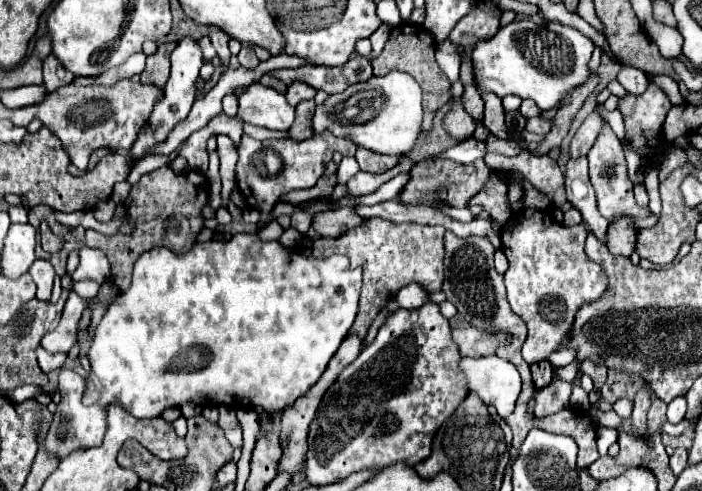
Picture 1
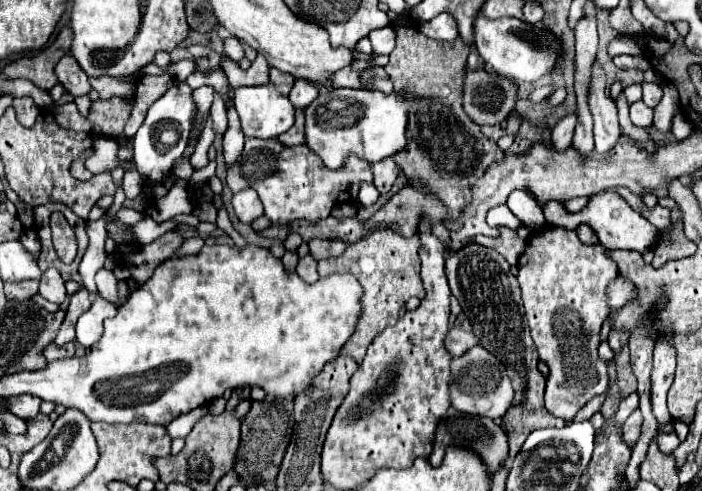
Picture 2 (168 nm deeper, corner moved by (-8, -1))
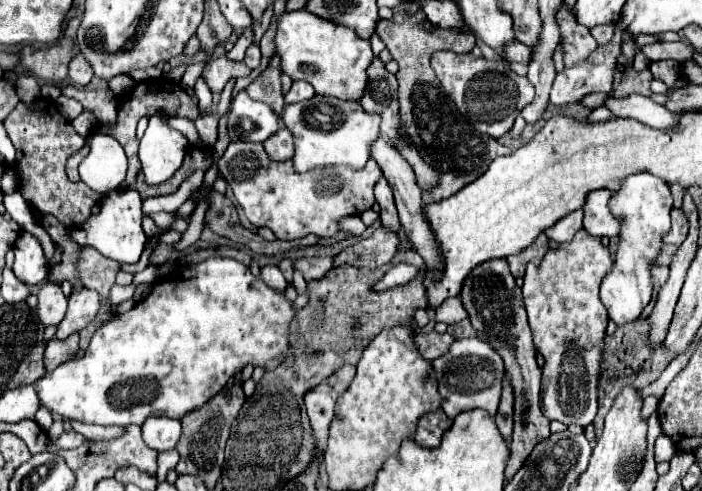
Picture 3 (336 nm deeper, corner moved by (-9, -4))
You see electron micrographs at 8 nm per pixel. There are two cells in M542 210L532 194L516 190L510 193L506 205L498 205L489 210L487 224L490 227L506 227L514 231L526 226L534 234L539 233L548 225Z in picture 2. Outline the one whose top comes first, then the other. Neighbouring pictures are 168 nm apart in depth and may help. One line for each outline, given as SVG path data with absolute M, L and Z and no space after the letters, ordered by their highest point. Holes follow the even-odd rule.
M516 190L511 192L507 198L506 205L510 208L519 220L524 222L524 225L530 228L531 231L539 233L543 228L547 227L548 222L544 218L542 207L539 206L536 199L529 192L524 190Z
M498 205L491 208L487 214L487 224L490 227L506 227L517 231L518 228L524 227L524 222L511 212L508 205Z

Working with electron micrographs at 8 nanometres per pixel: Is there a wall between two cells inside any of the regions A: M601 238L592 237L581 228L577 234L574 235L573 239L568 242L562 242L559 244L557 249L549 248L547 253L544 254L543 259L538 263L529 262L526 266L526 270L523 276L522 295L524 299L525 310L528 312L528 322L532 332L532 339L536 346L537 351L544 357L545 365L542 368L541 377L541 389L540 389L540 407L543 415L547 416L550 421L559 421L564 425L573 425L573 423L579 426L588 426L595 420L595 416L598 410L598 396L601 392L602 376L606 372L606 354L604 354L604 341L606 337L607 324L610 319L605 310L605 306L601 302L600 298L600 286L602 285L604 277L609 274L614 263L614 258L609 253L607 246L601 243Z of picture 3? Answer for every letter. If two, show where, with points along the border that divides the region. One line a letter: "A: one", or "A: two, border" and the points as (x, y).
A: one

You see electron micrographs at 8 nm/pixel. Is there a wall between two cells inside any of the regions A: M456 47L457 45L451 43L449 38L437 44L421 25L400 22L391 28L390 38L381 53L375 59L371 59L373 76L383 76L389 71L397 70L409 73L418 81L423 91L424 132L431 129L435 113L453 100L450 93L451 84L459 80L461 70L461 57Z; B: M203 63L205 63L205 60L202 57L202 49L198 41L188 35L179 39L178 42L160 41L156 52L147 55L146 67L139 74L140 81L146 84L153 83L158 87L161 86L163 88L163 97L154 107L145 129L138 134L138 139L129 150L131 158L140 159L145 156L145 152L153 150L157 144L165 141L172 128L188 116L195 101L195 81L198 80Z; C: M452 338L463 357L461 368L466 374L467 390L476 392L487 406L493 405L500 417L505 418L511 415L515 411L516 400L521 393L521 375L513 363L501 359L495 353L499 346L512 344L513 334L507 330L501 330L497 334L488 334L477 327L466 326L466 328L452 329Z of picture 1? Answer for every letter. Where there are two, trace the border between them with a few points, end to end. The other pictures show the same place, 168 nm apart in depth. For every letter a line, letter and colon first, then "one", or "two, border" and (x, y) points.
A: two, border (437, 44), (434, 52), (435, 60), (451, 83)
B: two, border (177, 42), (169, 54), (170, 71), (163, 88)
C: two, border (494, 354), (477, 358), (467, 356), (463, 358)

